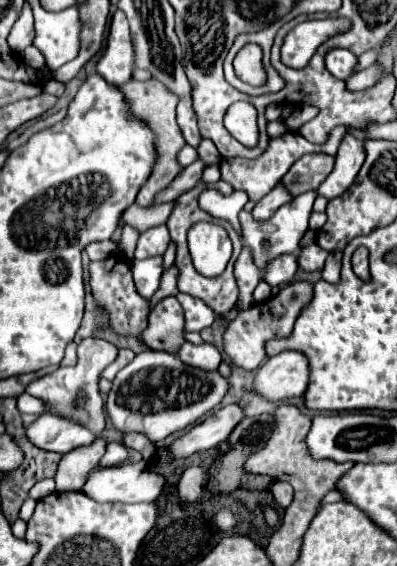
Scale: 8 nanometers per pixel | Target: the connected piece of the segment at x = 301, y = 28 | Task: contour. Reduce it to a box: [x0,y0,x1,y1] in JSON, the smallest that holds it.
[282,18,350,70]

